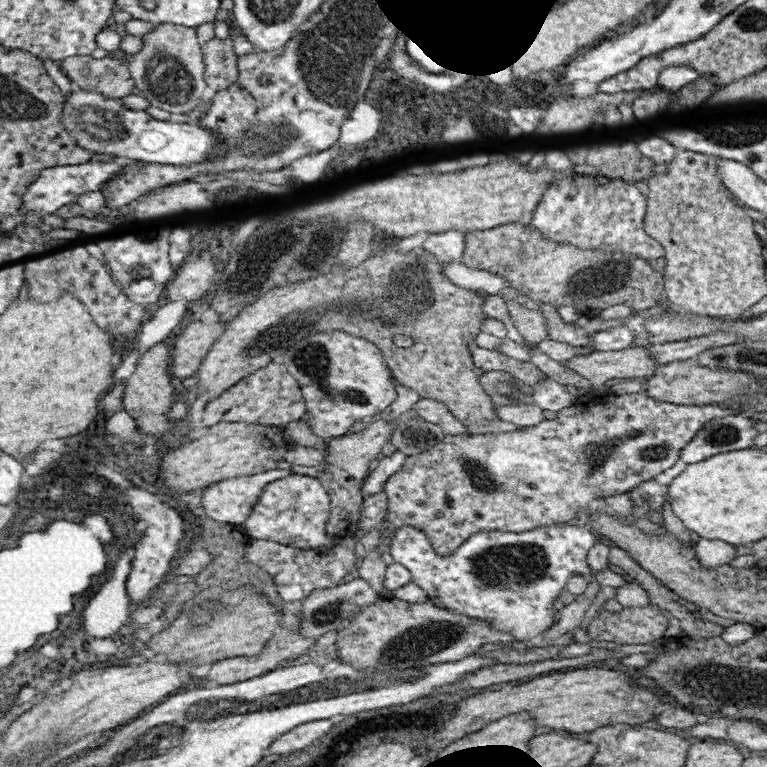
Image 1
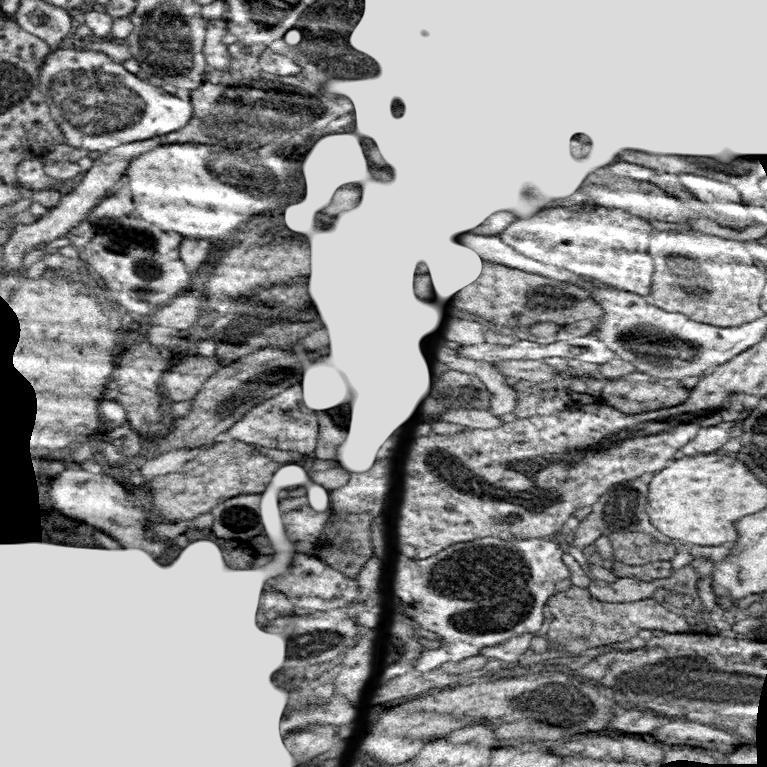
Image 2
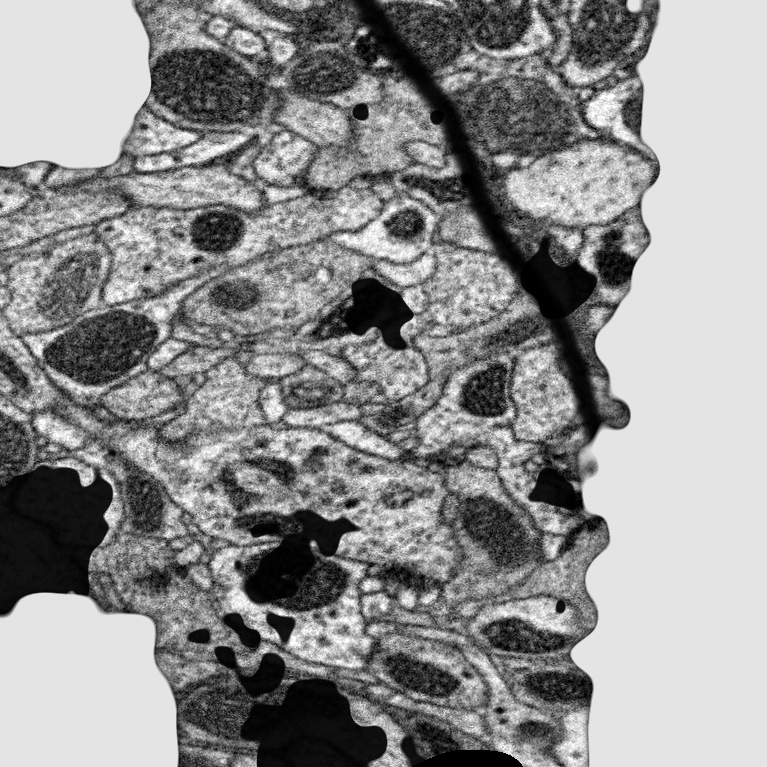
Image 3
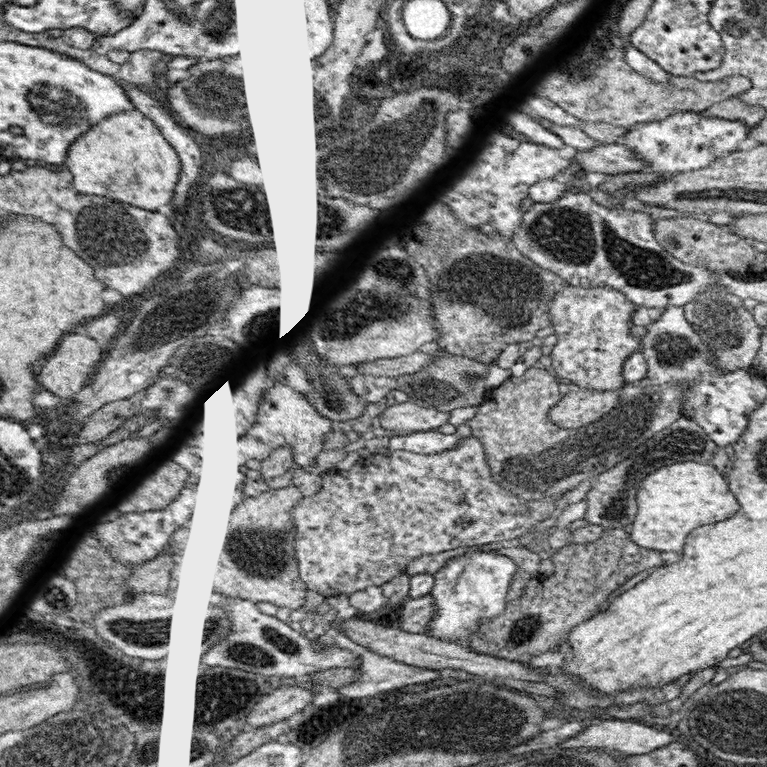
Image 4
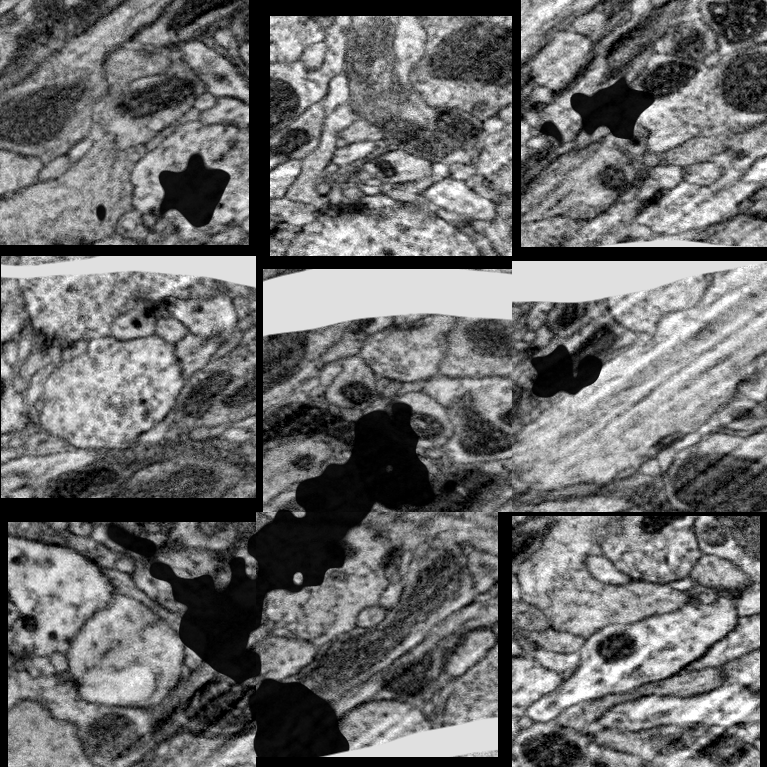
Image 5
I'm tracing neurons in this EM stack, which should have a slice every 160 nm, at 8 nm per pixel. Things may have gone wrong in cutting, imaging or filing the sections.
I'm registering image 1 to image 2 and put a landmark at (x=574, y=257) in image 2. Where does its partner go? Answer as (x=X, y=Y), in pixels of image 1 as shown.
(x=591, y=241)

